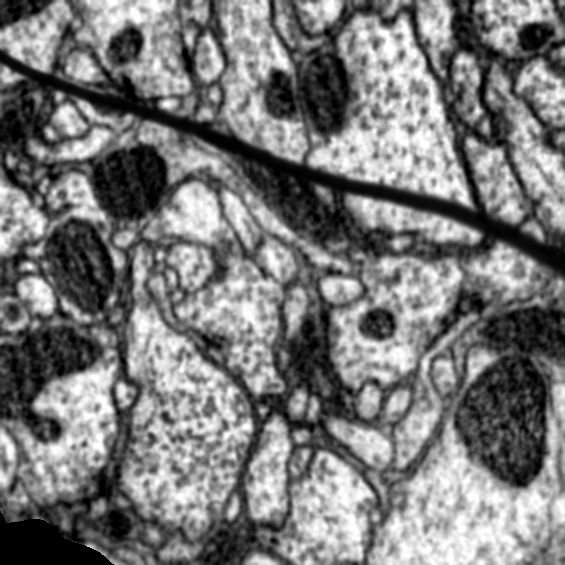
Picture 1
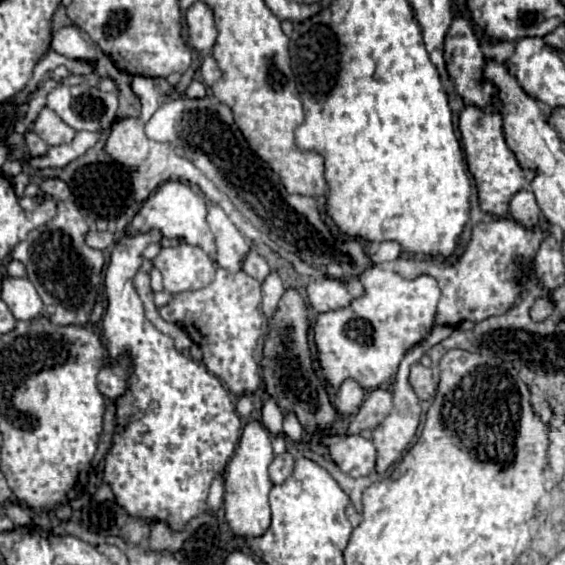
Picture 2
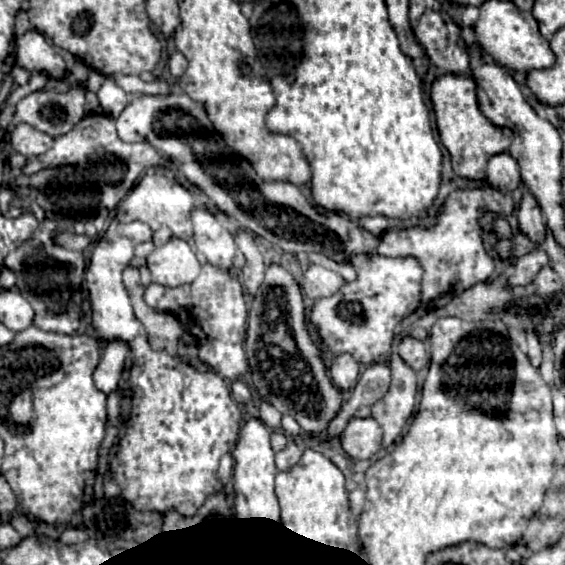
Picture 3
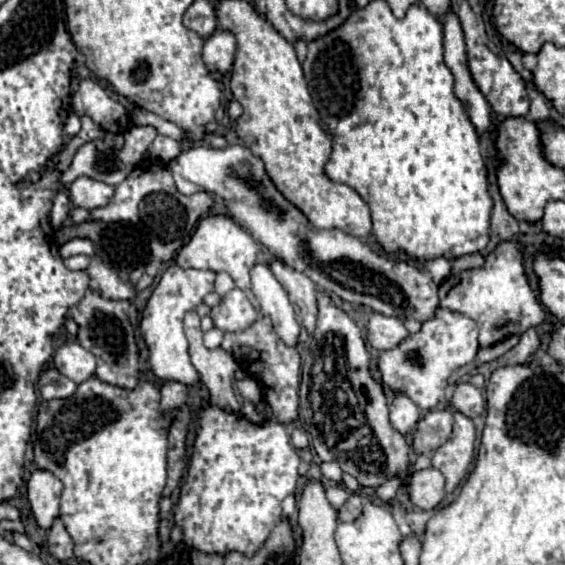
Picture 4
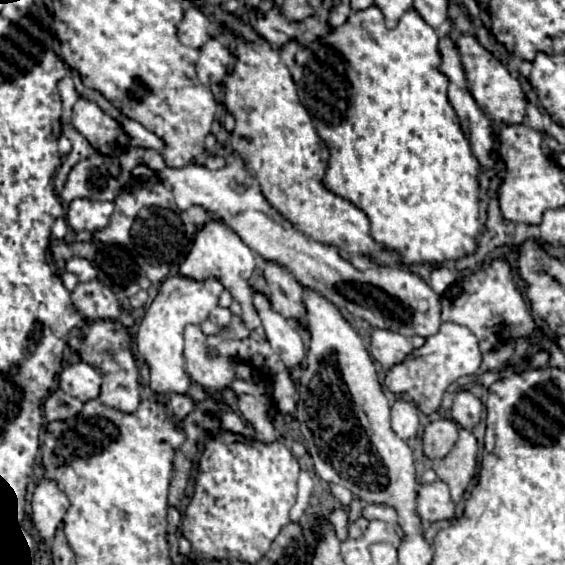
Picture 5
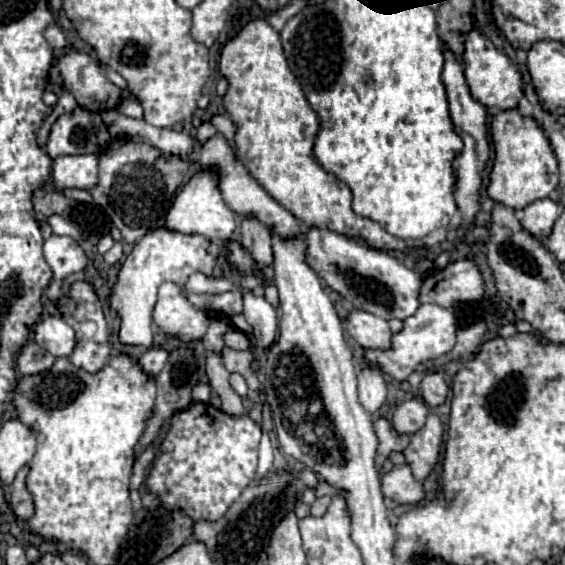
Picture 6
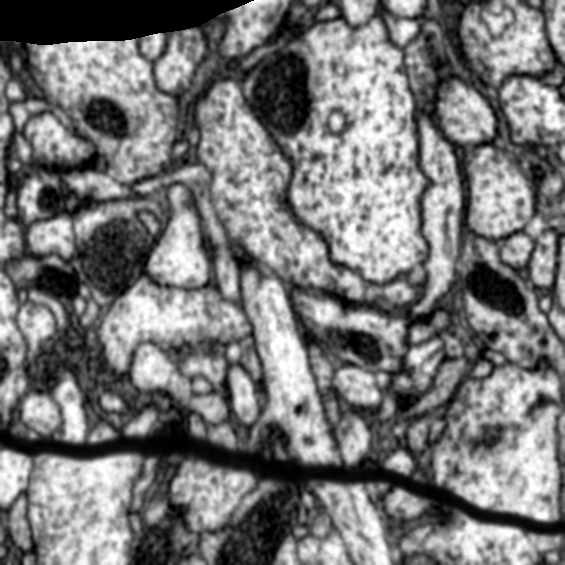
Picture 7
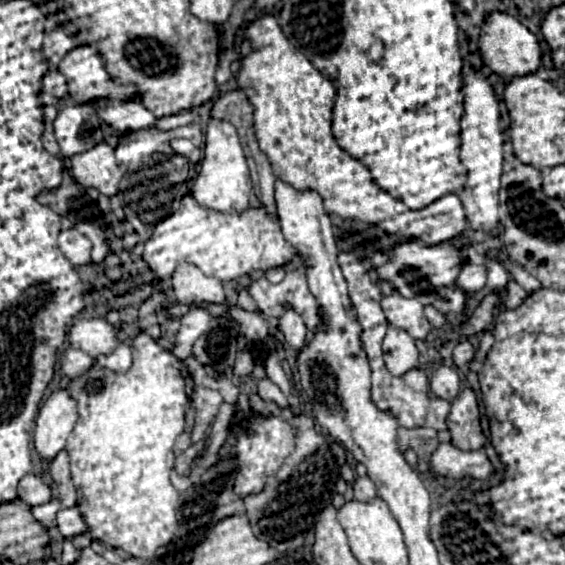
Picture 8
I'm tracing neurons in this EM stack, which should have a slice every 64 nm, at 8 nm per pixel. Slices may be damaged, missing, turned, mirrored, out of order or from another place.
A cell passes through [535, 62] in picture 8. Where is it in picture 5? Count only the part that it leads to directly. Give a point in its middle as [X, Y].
[498, 95]

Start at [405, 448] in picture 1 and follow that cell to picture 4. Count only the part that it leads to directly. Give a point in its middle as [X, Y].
[456, 456]

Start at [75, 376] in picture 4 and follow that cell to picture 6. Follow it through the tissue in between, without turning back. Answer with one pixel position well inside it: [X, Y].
[54, 333]

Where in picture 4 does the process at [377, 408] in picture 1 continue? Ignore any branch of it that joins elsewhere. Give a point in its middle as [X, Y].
[405, 416]

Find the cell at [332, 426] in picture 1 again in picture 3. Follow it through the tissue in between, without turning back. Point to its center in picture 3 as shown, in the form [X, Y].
[362, 438]

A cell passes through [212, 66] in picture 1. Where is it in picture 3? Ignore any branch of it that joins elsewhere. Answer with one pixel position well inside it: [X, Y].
[163, 7]

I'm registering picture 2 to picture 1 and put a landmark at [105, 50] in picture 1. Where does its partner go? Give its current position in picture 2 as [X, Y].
[97, 28]

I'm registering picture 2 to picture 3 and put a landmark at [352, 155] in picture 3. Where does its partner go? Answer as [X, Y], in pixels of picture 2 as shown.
[377, 177]

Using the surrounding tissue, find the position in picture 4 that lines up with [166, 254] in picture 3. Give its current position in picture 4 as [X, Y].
[224, 303]

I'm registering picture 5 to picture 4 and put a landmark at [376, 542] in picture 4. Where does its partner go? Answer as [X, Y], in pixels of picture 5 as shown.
[380, 554]

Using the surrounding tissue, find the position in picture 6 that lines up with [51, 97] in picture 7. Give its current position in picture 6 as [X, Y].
[85, 38]

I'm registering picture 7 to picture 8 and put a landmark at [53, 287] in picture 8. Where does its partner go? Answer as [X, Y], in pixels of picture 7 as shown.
[9, 360]

